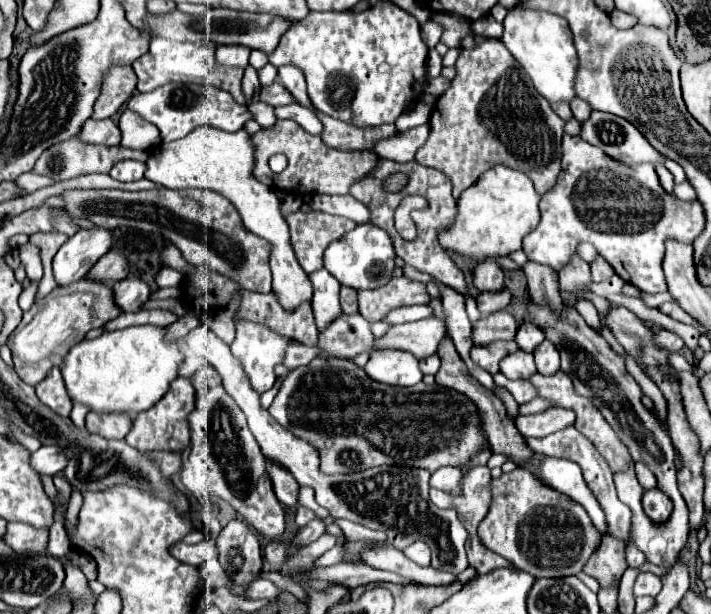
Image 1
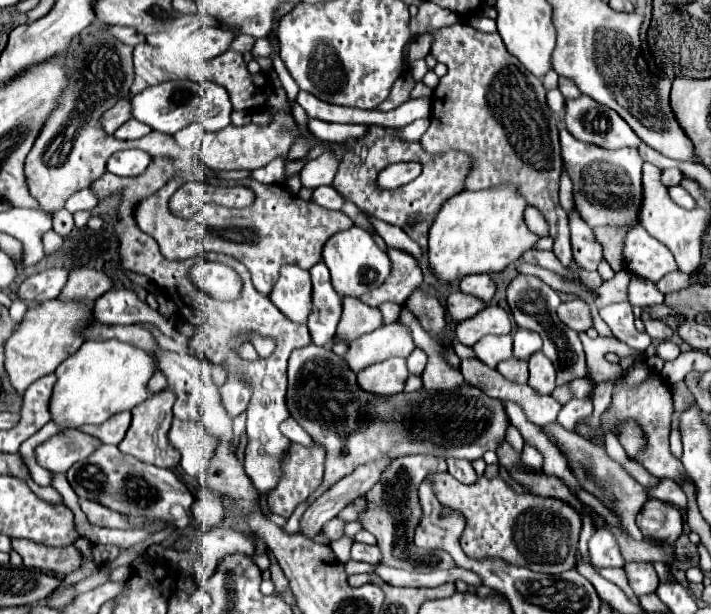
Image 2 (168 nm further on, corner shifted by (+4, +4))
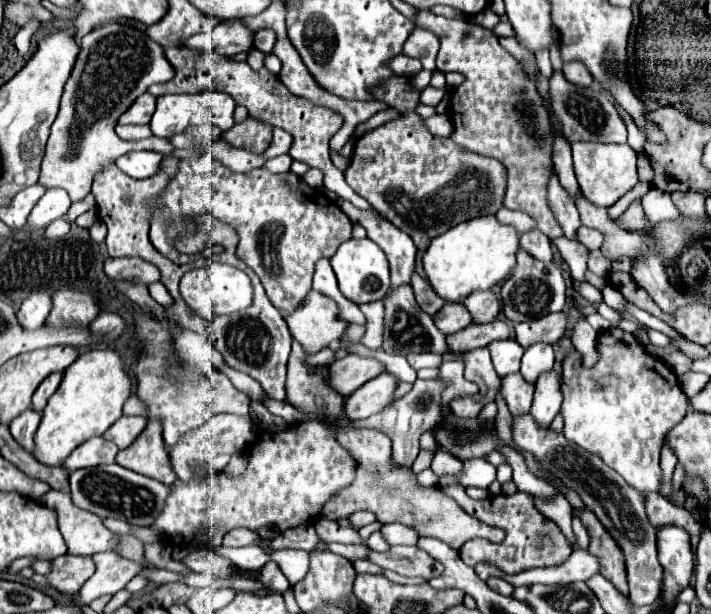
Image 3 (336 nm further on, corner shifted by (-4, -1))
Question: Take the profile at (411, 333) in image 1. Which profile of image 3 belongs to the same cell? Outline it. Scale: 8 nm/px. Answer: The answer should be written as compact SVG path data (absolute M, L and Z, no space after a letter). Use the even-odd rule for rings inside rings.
M348 355L330 365L330 385L344 397L352 395L362 383L384 373L386 367L374 357Z

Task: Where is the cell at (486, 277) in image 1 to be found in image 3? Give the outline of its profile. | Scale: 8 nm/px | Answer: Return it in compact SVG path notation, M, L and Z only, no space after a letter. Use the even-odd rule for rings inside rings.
M490 289L470 293L464 299L464 305L466 305L466 309L470 309L470 315L474 317L474 323L478 323L478 325L494 321L500 311L500 301Z

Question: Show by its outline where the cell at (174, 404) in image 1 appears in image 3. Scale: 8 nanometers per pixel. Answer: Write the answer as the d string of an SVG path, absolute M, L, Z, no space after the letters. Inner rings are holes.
M150 419L138 439L130 447L118 451L116 463L168 485L178 479L162 439L162 421L158 419Z

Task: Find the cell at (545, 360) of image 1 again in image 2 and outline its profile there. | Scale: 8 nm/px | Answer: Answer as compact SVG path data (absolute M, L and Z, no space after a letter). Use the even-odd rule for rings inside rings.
M536 352L534 356L530 356L528 364L530 364L528 386L534 388L534 392L538 392L538 396L552 394L554 388L556 388L556 368L554 368L554 364L542 352Z

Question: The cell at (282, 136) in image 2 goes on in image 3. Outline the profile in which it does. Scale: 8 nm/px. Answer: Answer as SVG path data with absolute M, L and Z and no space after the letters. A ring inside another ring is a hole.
M248 117L244 123L236 123L232 129L224 131L222 141L228 141L236 149L246 149L262 155L272 141L272 127Z

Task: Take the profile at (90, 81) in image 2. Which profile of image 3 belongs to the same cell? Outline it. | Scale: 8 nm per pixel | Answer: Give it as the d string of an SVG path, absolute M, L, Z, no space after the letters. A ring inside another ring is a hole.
M108 23L84 35L80 39L76 65L64 85L58 117L52 123L38 183L46 189L66 189L72 201L82 201L90 193L94 177L118 157L130 151L158 151L170 155L176 147L168 139L148 137L142 141L124 141L116 135L114 127L118 117L138 95L146 93L150 85L166 83L172 77L174 69L166 61L162 47L128 23Z

